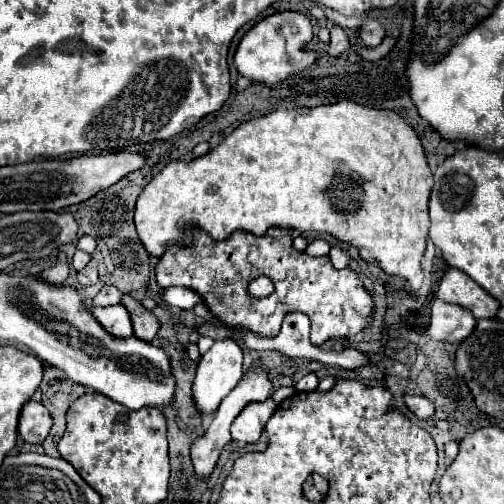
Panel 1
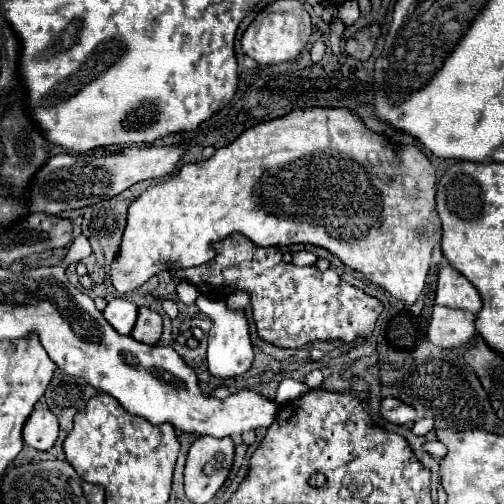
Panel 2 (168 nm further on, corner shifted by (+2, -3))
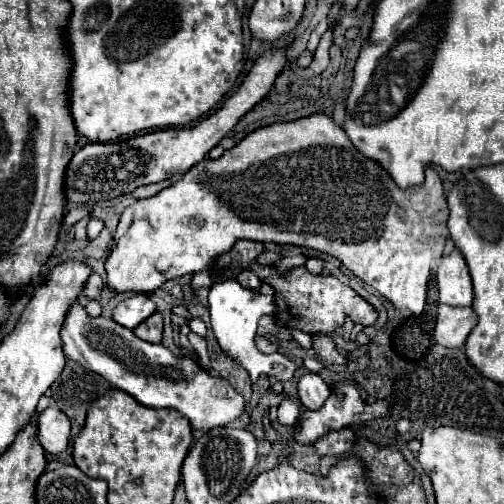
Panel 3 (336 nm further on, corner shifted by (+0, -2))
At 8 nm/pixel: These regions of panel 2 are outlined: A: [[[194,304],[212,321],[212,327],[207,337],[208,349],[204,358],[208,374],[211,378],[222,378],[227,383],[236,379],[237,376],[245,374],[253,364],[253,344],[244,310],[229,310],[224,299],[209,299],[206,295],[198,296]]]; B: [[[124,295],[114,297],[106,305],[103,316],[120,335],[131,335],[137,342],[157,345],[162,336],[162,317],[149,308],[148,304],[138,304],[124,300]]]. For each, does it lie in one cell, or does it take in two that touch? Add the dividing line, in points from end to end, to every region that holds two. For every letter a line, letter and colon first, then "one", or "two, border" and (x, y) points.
A: one
B: two, border (139, 304), (135, 319), (131, 334)

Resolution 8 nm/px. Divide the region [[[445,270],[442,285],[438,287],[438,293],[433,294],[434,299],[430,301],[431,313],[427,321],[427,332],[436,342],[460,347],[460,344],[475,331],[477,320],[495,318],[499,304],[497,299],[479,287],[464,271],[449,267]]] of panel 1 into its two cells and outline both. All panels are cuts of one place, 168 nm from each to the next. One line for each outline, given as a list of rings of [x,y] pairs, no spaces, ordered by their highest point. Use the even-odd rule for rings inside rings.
[[[449,267],[445,270],[442,285],[438,287],[438,293],[433,294],[434,298],[460,305],[472,312],[477,320],[495,318],[499,308],[497,299],[479,287],[464,271]]]
[[[438,298],[432,299],[430,304],[427,332],[432,340],[460,347],[475,331],[477,319],[472,312]]]

